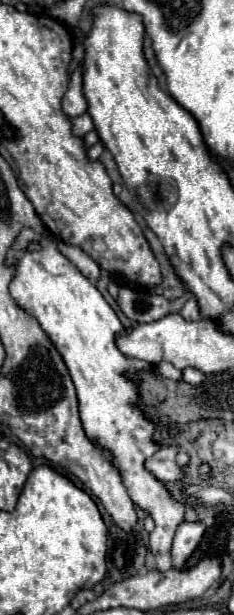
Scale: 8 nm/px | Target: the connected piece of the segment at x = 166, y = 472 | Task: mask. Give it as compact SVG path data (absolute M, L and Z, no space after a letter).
M163 444L163 446L159 446L159 450L151 458L145 460L145 468L165 485L175 499L185 503L186 507L191 507L182 497L180 490L175 488L175 481L183 476L183 470L175 464L177 452L179 452L177 444Z

